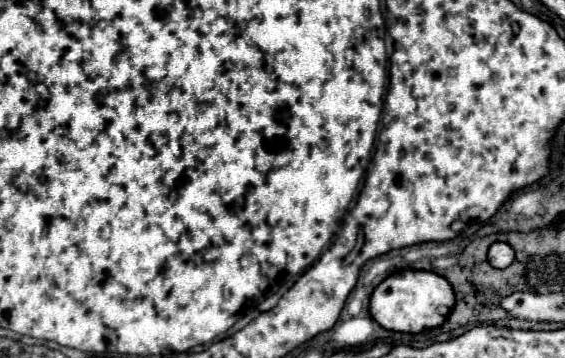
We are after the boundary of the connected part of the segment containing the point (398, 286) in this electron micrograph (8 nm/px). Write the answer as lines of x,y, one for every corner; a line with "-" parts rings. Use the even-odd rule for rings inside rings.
403,269
391,273
373,289
369,301
369,313
385,329
401,333
419,333
423,329
433,329
441,325
451,313
453,305
455,305
455,295
445,277
433,271

